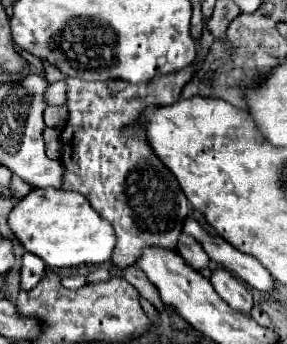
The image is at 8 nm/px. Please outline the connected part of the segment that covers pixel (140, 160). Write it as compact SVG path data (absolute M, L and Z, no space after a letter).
M194 65L190 71L182 71L182 75L166 75L166 79L154 79L150 85L130 85L126 81L82 81L76 77L66 79L68 85L68 125L62 133L62 163L66 169L64 185L66 191L78 191L96 211L114 225L114 231L118 235L116 255L126 257L132 253L132 245L136 245L134 253L140 255L146 247L162 247L168 251L178 251L178 237L182 235L182 227L186 217L190 215L190 203L180 189L176 177L168 171L168 167L158 159L158 155L152 151L150 143L146 141L144 131L138 131L134 135L126 135L124 127L136 125L142 117L142 111L150 105L172 105L180 99L182 87L192 77Z

